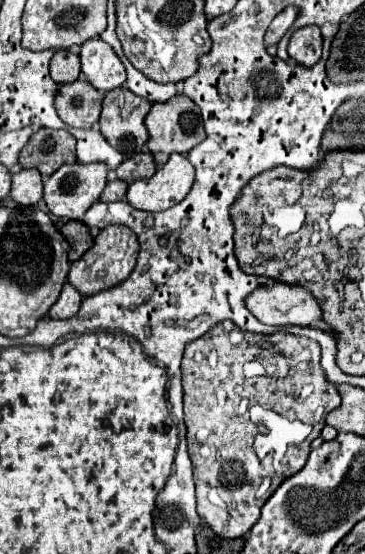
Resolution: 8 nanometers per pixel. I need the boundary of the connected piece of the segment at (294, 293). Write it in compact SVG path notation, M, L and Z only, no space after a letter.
M273 283L269 287L257 287L245 297L245 307L265 325L321 327L321 311L315 297L299 285Z

